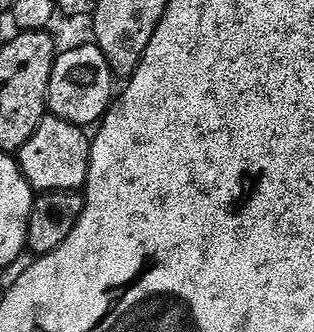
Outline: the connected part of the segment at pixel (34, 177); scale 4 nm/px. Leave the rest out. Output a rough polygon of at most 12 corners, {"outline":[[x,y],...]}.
{"outline":[[44,118],[17,153],[36,192],[86,188],[91,139]]}

